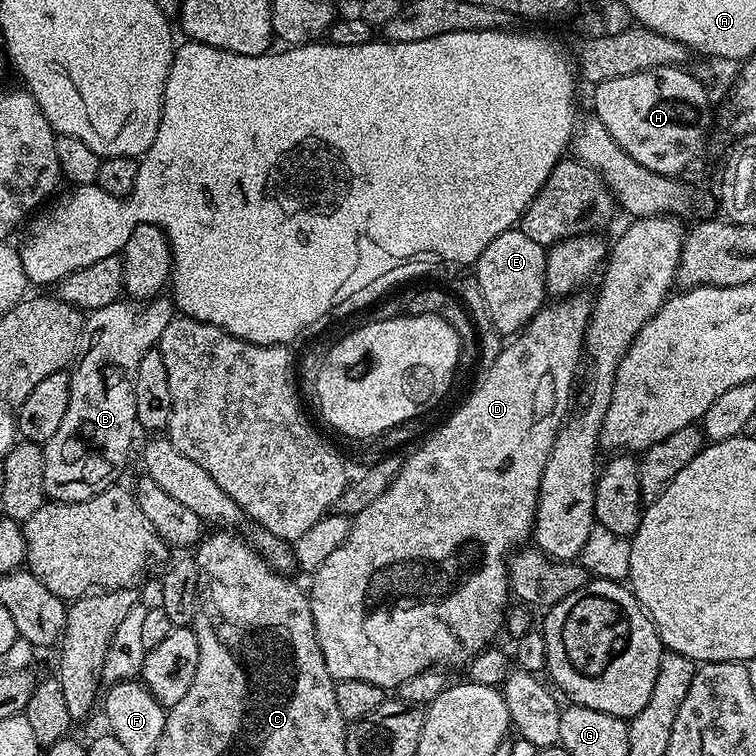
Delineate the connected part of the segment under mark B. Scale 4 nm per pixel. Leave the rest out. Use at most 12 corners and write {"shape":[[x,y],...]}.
{"shape":[[167,295],[91,309],[70,406],[44,445],[49,501],[113,487],[138,432],[138,362]]}

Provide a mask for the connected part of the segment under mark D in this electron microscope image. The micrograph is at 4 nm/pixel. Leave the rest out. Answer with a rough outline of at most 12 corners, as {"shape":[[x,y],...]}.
{"shape":[[593,301],[545,303],[314,570],[332,679],[493,643]]}

